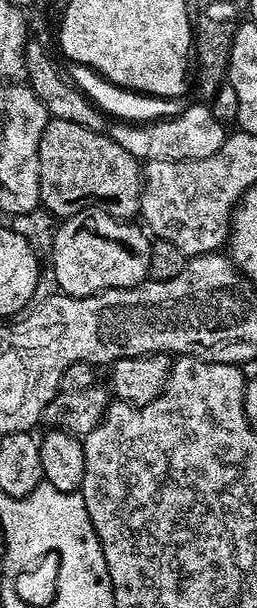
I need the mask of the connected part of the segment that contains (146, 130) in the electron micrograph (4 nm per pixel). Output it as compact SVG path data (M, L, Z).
M203 103L188 104L175 117L164 117L150 123L115 123L109 129L109 135L129 155L139 158L140 162L156 161L192 161L193 159L205 159L213 155L221 147L221 143L227 137L228 130L220 121L213 119L213 111Z

